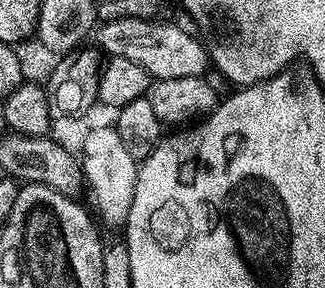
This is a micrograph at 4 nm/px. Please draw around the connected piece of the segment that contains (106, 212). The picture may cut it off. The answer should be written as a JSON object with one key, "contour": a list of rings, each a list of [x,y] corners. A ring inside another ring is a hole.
{"contour":[[[100,123],[90,128],[81,152],[83,177],[89,193],[95,196],[95,209],[98,220],[107,225],[126,226],[129,207],[133,207],[133,191],[137,187],[139,165],[129,155],[121,135],[110,124]]]}

